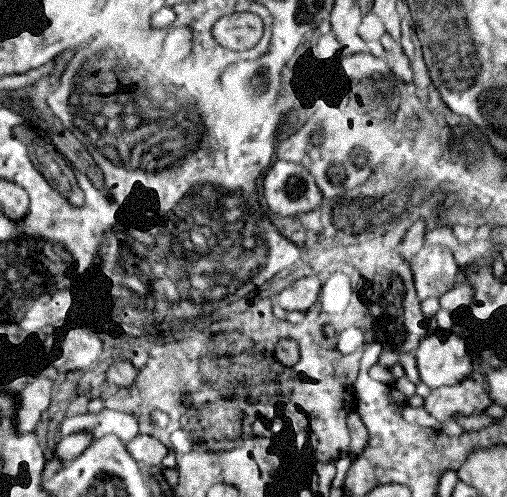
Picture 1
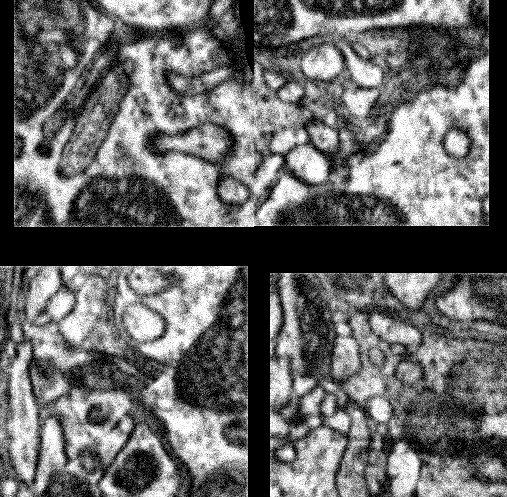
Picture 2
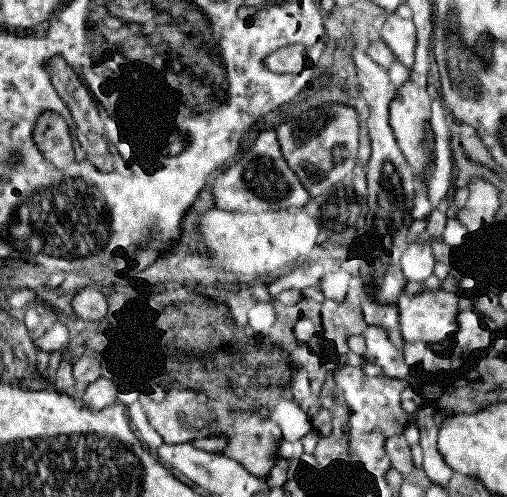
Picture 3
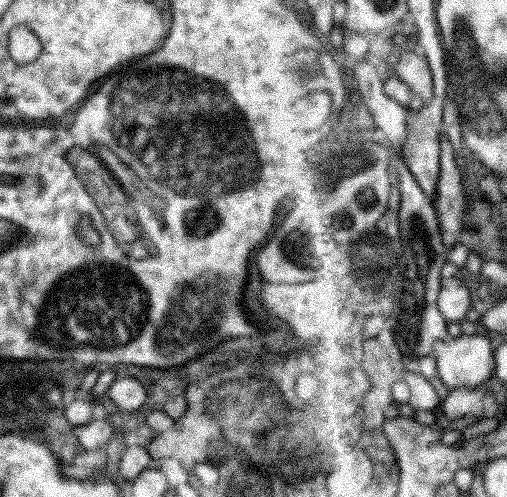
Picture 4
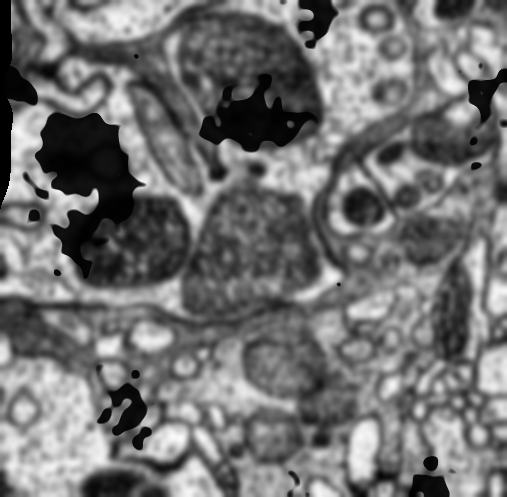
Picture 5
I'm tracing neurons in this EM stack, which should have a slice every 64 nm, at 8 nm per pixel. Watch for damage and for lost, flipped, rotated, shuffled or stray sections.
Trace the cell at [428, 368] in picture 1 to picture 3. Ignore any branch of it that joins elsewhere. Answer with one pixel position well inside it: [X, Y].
[431, 317]

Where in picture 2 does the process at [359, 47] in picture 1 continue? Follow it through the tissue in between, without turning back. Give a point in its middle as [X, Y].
[89, 298]

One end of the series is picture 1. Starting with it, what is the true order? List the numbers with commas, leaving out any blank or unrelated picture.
1, 5, 2, 4, 3

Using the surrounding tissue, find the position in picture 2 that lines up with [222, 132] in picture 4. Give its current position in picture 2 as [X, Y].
[212, 346]

